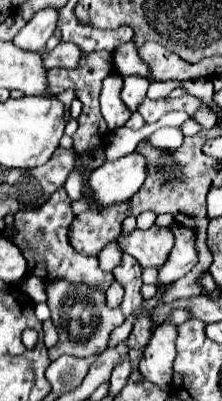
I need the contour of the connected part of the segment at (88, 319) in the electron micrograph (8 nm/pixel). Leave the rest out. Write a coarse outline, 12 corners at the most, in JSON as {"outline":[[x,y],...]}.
{"outline":[[45,285],[59,341],[49,359],[103,353],[125,321],[105,291]]}

